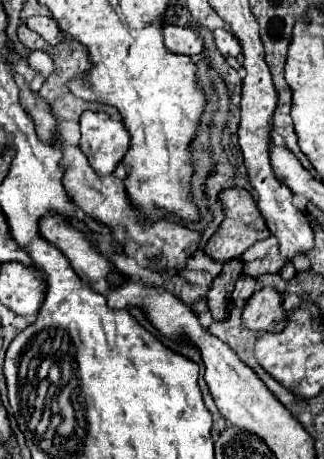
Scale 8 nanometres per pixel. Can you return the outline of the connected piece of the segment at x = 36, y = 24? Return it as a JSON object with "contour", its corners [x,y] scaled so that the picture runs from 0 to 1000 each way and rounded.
{"contour":[[[90,37],[83,59],[102,63],[108,72],[120,72],[157,98],[176,98],[176,94],[188,94],[201,85],[182,54],[176,54],[176,46],[164,37]]]}

